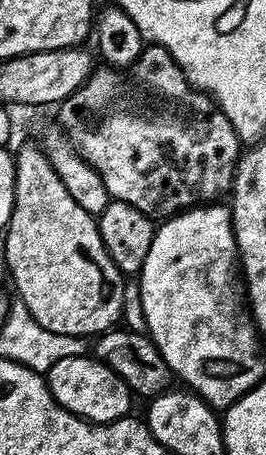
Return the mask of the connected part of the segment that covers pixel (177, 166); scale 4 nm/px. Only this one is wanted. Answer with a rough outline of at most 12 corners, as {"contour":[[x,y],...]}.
{"contour":[[162,45],[58,122],[114,202],[230,192],[243,142]]}

